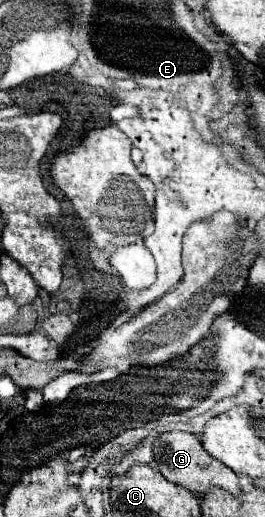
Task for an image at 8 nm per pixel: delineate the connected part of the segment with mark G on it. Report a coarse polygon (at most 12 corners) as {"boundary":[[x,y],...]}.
{"boundary":[[163,432],[153,442],[159,472],[201,496],[211,486],[239,494],[229,466],[195,434]]}

